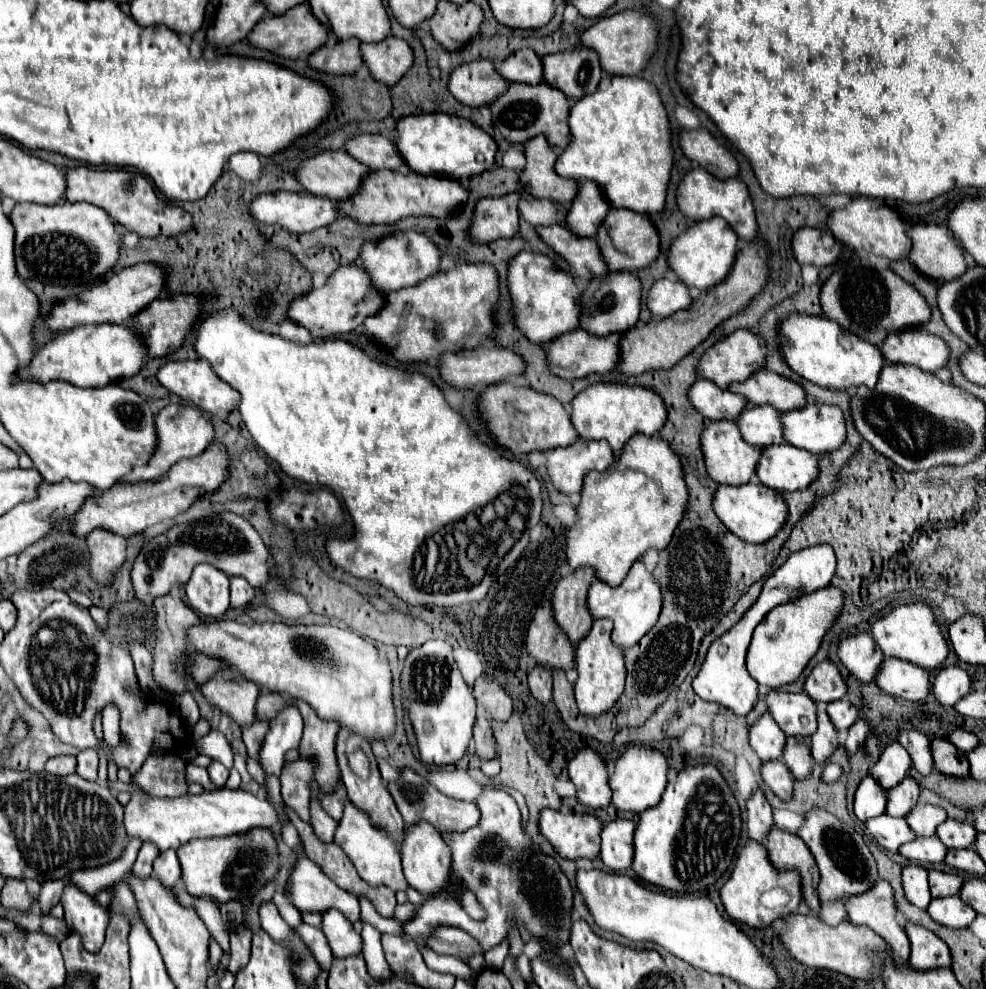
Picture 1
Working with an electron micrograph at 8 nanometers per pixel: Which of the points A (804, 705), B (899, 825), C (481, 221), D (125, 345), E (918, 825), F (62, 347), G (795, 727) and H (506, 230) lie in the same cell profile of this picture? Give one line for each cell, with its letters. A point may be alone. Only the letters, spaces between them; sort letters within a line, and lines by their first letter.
A G
B
C H
D F
E

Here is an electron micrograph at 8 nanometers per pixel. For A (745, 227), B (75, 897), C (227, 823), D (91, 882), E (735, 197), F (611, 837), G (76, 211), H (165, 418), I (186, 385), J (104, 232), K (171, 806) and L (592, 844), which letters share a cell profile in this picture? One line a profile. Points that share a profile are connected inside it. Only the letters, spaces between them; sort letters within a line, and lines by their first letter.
A E
B
C K
D
F
G J
H
I
L

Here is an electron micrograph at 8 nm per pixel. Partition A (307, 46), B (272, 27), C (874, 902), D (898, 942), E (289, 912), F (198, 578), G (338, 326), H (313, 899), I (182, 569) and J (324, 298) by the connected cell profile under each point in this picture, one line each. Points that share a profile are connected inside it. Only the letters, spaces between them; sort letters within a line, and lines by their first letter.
A B
C D
E
F
G J
H
I

